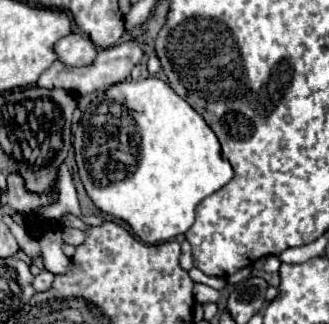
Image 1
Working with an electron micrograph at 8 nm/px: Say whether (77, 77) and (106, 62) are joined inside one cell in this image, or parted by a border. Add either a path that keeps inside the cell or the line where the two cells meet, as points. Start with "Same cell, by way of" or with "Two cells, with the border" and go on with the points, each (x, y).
Same cell, by way of (93, 76)

